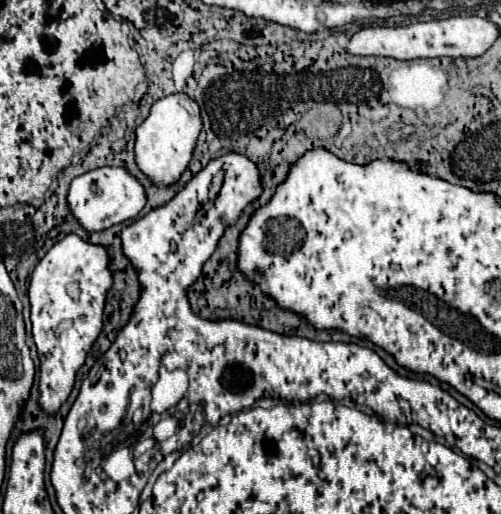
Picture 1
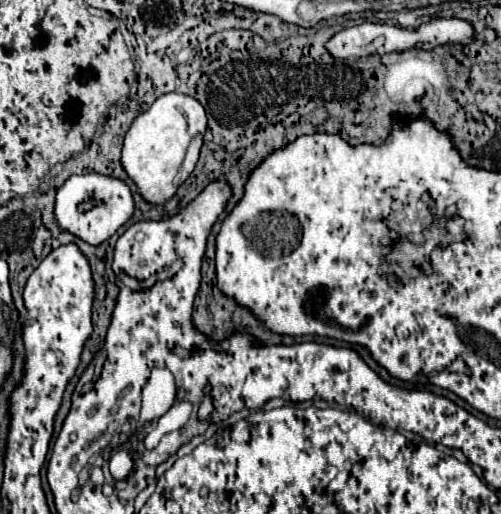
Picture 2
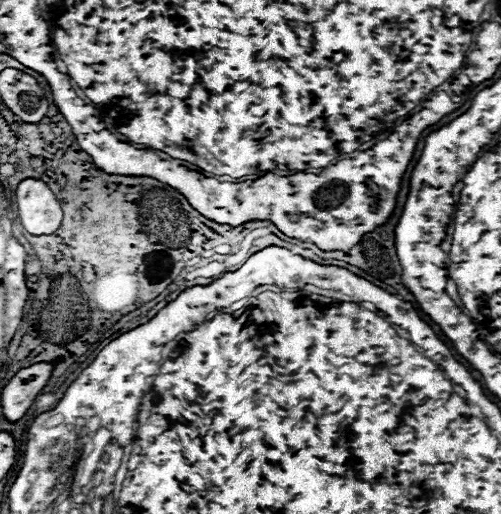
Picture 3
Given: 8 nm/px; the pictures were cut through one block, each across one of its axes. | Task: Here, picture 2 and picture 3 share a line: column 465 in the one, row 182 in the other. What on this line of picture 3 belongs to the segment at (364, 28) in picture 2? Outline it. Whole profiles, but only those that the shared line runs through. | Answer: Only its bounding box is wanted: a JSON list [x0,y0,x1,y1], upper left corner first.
[16,178,62,234]

